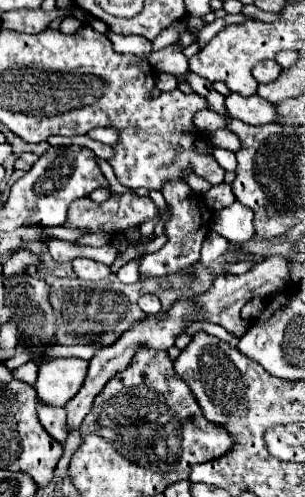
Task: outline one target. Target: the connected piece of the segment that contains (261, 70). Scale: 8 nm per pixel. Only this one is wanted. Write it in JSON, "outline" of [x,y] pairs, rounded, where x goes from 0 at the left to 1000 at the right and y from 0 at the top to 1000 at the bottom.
{"outline":[[[889,119],[889,123],[856,123],[830,135],[830,155],[843,159],[843,167],[889,167],[915,155],[921,147],[921,135]]]}

